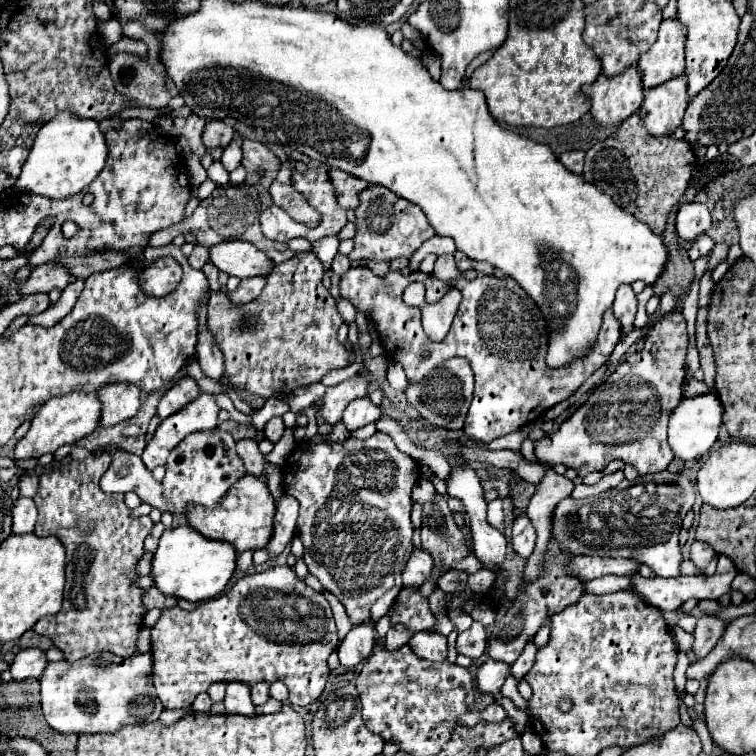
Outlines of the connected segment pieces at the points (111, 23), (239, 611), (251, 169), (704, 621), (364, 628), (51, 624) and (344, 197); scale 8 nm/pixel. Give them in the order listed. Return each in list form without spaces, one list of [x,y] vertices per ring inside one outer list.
[[[111,18],[108,22],[98,23],[97,30],[103,41],[111,46],[117,43],[124,35],[119,22]]]
[[[276,566],[260,574],[246,574],[230,590],[202,602],[192,612],[186,612],[182,608],[164,610],[156,626],[152,626],[152,684],[156,696],[164,708],[186,708],[214,682],[242,682],[246,686],[254,686],[258,682],[282,680],[290,690],[292,704],[312,704],[322,694],[328,680],[330,670],[326,660],[338,644],[338,634],[272,634],[272,622],[282,622],[298,616],[332,618],[332,610],[322,594],[296,580],[296,574],[290,566]]]
[[[242,138],[242,166],[246,168],[246,186],[268,190],[280,170],[280,160],[262,144]]]
[[[702,616],[698,618],[696,630],[694,630],[694,652],[698,658],[704,658],[718,642],[726,628],[726,622],[718,616]]]
[[[366,620],[360,624],[354,624],[352,630],[346,634],[346,638],[340,642],[340,664],[346,668],[352,668],[366,660],[374,650],[374,634],[376,634],[376,622]]]
[[[110,454],[98,458],[88,456],[86,460],[72,460],[54,472],[44,472],[40,476],[40,490],[34,496],[38,506],[38,524],[34,534],[56,536],[66,548],[66,586],[64,586],[64,606],[56,616],[46,616],[36,622],[34,630],[48,636],[56,648],[60,648],[68,662],[76,662],[88,654],[114,652],[118,656],[136,654],[136,636],[142,626],[146,608],[142,606],[142,588],[132,586],[136,574],[136,562],[144,554],[144,538],[150,534],[154,522],[148,516],[132,518],[130,510],[124,506],[122,494],[106,494],[100,490],[100,478],[110,466]]]
[[[328,166],[328,176],[330,176],[330,182],[332,186],[336,188],[336,198],[338,198],[338,204],[342,208],[356,208],[356,196],[360,190],[368,188],[368,184],[348,172],[342,172],[338,168],[330,168]]]

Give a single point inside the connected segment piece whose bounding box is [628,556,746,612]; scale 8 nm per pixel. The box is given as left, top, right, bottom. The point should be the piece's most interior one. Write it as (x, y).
(666, 594)

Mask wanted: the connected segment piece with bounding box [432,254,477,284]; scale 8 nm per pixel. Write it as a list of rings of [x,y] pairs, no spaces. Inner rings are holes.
[[[448,254],[448,256],[438,256],[432,274],[434,274],[438,280],[448,282],[448,284],[454,282],[458,276],[466,276],[466,280],[472,280],[477,276],[477,272],[474,272],[474,270],[466,270],[466,272],[458,270],[452,254]]]

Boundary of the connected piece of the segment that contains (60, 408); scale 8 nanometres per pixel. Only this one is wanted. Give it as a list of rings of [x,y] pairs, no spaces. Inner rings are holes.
[[[68,394],[68,396],[58,396],[50,398],[32,418],[32,424],[26,432],[26,436],[16,444],[14,448],[14,458],[16,460],[26,460],[26,458],[40,458],[42,454],[54,454],[60,446],[64,444],[76,444],[80,438],[92,434],[98,428],[98,418],[100,416],[100,402],[96,394]]]

